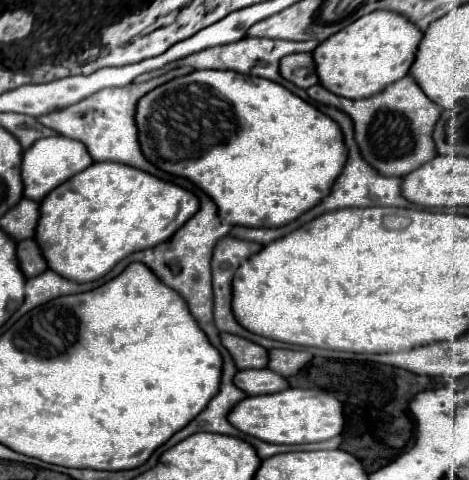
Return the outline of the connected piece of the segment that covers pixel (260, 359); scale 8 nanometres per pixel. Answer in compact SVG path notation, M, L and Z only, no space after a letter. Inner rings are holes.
M222 335L222 345L234 357L238 369L248 367L266 367L268 365L268 351L244 337L238 335Z

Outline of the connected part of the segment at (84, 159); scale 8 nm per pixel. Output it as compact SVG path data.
M54 135L54 137L40 139L30 149L24 151L24 159L22 159L24 197L40 203L52 189L56 189L58 185L62 185L64 181L68 181L76 173L84 171L92 163L94 161L88 155L88 149L84 147L84 143L80 143L76 139L68 139L68 137L62 137L62 135Z

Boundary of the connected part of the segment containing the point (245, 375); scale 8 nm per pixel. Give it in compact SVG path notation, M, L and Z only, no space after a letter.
M248 369L238 371L234 377L234 383L238 389L246 391L248 395L268 395L268 393L280 393L288 389L288 381L282 375L276 375L272 369Z

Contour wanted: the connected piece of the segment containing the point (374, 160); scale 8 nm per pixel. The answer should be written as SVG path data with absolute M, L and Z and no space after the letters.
M406 75L404 79L388 85L378 95L358 101L338 97L326 91L322 85L310 87L308 95L314 101L342 109L352 117L356 129L356 143L364 159L382 175L404 177L438 155L436 143L432 139L432 131L436 127L436 119L440 119L440 111L444 109L424 95L424 91L420 89L420 85L416 85L412 75Z

